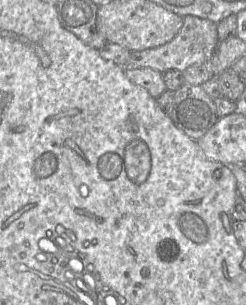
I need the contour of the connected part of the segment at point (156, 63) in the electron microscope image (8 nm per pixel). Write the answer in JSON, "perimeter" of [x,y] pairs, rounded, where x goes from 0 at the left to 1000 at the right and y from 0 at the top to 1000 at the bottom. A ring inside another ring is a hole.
{"perimeter":[[[756,52],[740,92],[683,141],[622,161],[533,170],[520,220],[614,223],[654,239],[691,230],[748,233],[789,213],[850,207],[890,138],[882,79],[797,52]]]}

